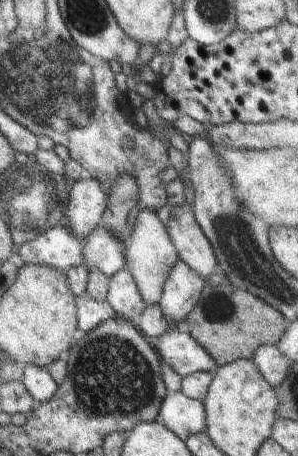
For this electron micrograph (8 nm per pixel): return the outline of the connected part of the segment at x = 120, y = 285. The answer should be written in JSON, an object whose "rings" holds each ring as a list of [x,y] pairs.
{"rings":[[[126,268],[114,272],[109,278],[107,290],[106,303],[115,315],[135,324],[145,304],[138,294],[130,272]]]}

